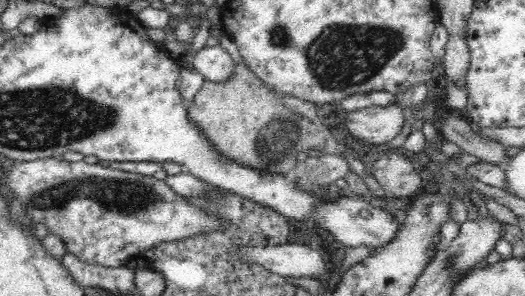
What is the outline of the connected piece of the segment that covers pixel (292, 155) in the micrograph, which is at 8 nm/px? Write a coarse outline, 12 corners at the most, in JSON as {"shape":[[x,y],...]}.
{"shape":[[236,63],[189,117],[225,157],[289,174],[298,153],[363,161]]}

